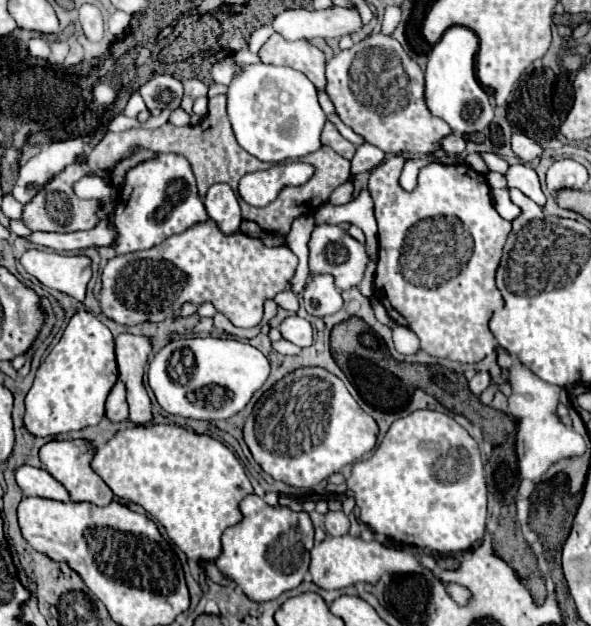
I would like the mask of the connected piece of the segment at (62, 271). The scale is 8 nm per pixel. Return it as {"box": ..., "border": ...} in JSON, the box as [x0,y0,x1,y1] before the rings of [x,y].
{"box":[20,249,90,299],"border":[[[30,249],[26,251],[22,257],[20,257],[24,269],[34,275],[40,283],[44,283],[46,287],[52,287],[52,289],[58,289],[58,291],[64,291],[76,299],[84,299],[84,293],[86,293],[86,283],[90,281],[90,257],[84,257],[84,255],[60,255],[60,253],[54,253],[54,251],[38,251],[38,249]]]}

